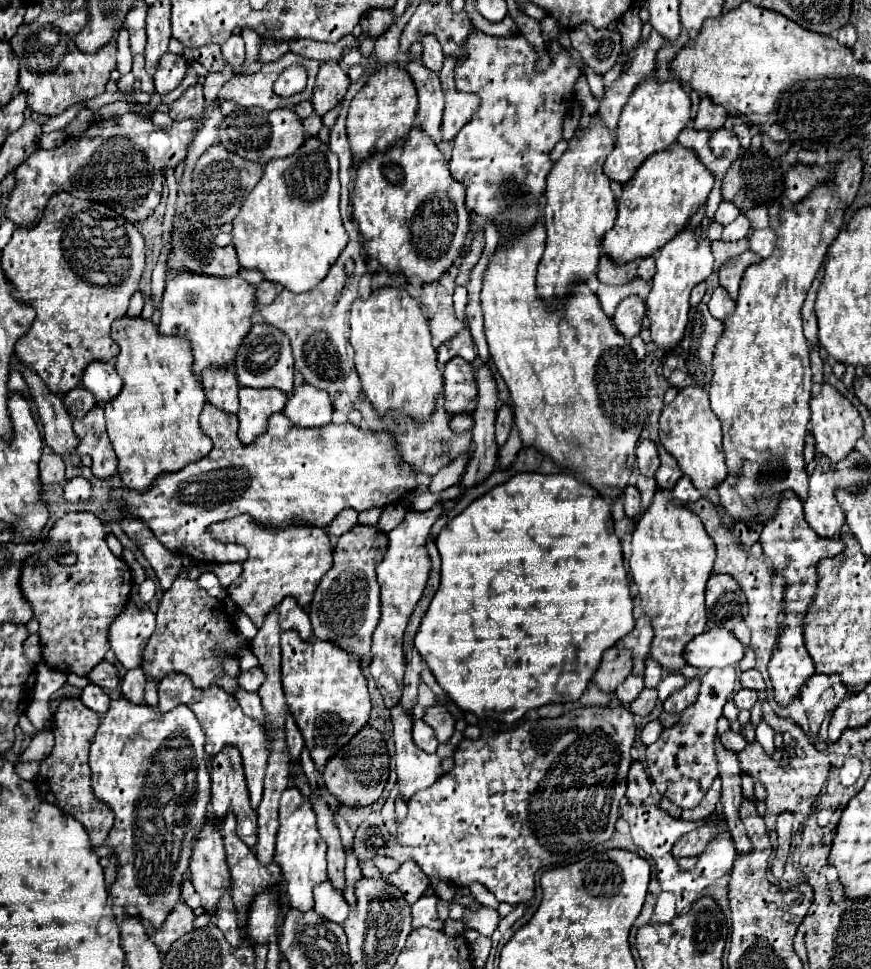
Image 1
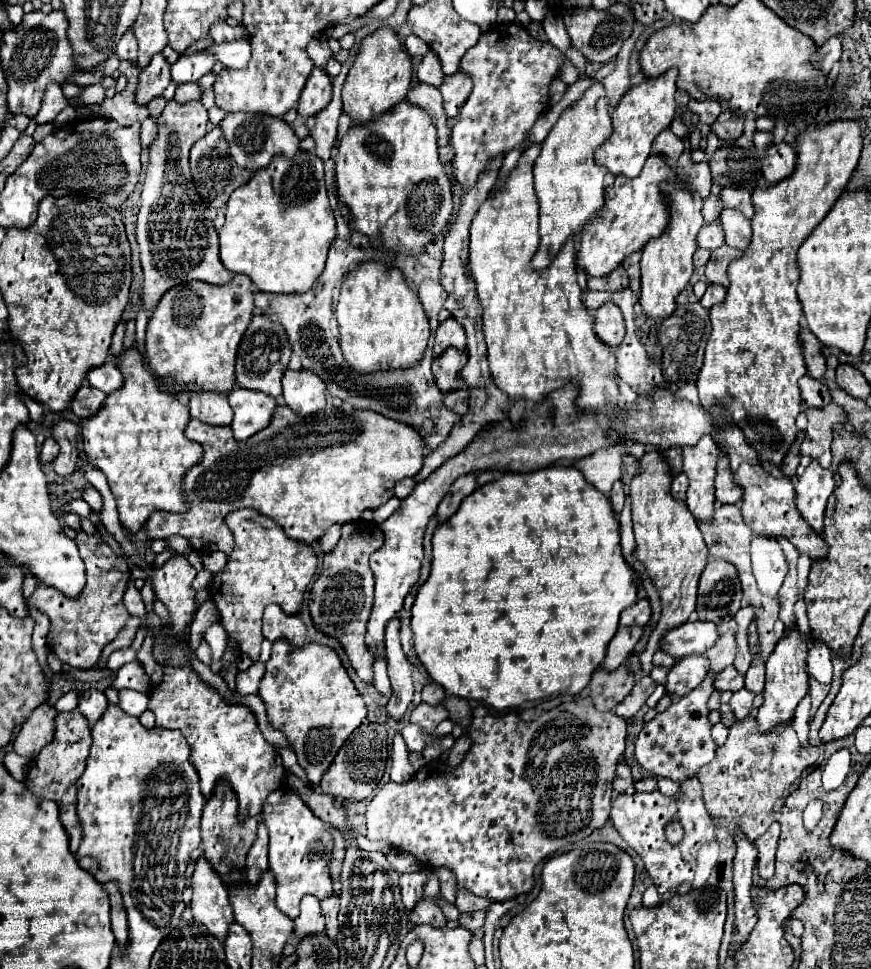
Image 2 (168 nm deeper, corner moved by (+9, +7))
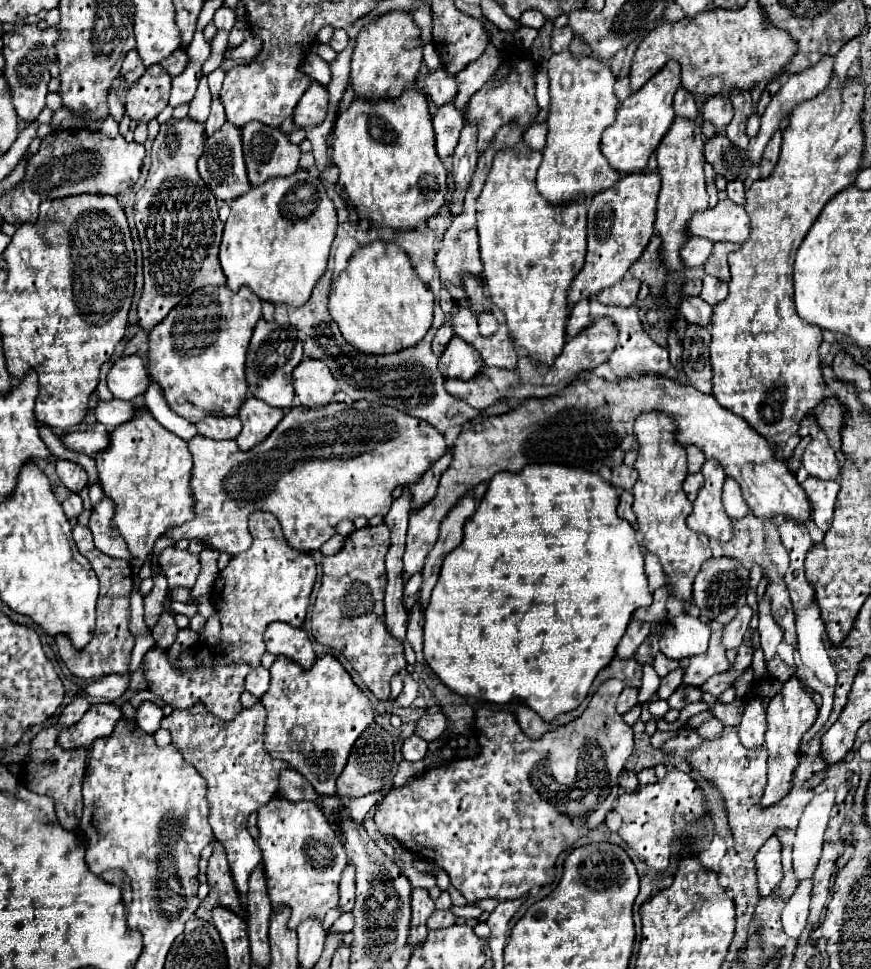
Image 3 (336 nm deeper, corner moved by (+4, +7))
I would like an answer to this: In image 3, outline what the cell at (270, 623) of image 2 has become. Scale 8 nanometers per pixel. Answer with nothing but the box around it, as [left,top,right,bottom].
[265,623,315,669]

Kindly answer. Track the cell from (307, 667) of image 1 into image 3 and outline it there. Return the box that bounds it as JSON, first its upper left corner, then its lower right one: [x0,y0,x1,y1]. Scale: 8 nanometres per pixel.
[261,653,373,795]

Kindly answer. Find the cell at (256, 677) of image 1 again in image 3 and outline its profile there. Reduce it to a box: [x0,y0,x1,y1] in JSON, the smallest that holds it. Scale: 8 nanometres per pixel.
[245,667,269,699]

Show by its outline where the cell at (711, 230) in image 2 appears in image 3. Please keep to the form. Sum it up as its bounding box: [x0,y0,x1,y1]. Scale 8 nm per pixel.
[681,237,713,267]

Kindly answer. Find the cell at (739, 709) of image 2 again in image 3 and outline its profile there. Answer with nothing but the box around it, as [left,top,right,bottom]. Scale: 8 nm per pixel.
[739,699,765,747]

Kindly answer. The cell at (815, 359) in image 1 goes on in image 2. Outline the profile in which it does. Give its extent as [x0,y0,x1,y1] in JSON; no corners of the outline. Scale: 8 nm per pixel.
[798,375,832,409]

